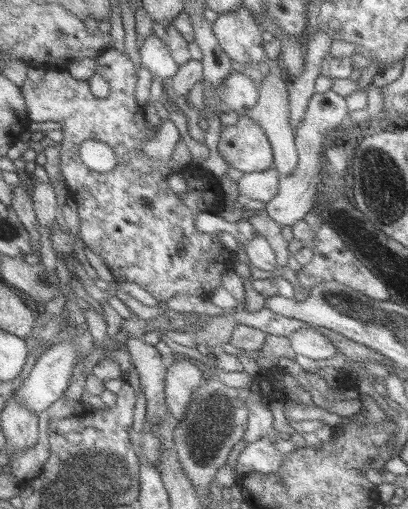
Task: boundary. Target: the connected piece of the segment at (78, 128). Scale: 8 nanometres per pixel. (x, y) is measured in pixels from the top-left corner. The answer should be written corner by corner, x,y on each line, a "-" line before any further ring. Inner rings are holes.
112,49
104,50
97,57
96,65
96,73
102,75
109,84
106,98
96,98
90,90
89,82
73,78
68,70
47,70
40,82
26,79
20,87
29,121
52,120
62,127
63,141
57,151
59,170
70,198
78,205
80,238
86,247
104,260
115,281
122,277
126,283
136,283
159,302
167,302
177,294
208,298
216,288
221,287
221,276
235,267
230,252
217,235
204,234
194,227
194,220
202,210
210,208
213,201
214,204
220,202
220,188
216,184
202,182
202,174
194,176
187,168
182,171
175,169
172,159
155,162
143,152
143,147
153,138
151,129
155,120
149,111
140,108
136,102
134,89
138,85
137,71
126,54
-
86,140
102,142
115,153
116,167
109,174
89,171
80,161
79,147
-
174,170
187,183
188,190
180,197
167,185
167,175

